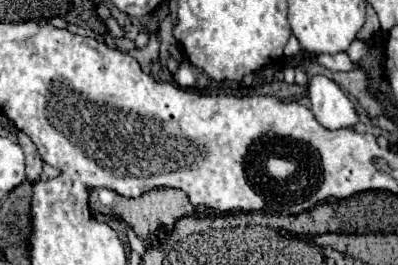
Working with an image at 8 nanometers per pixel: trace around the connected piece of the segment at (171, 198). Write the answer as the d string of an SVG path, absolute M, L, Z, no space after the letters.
M93 188L89 190L89 206L97 214L115 214L125 220L135 230L135 234L147 242L147 246L161 246L173 232L173 224L183 216L191 216L195 210L189 202L189 196L177 188L153 188L139 198L125 198L113 190Z

